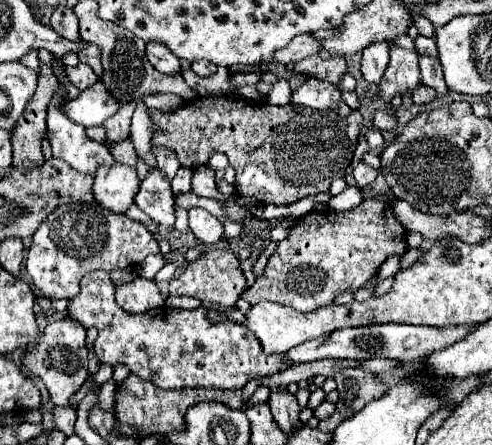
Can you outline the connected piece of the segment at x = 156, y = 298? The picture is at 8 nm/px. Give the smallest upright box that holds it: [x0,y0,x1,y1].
[116,277,164,313]

